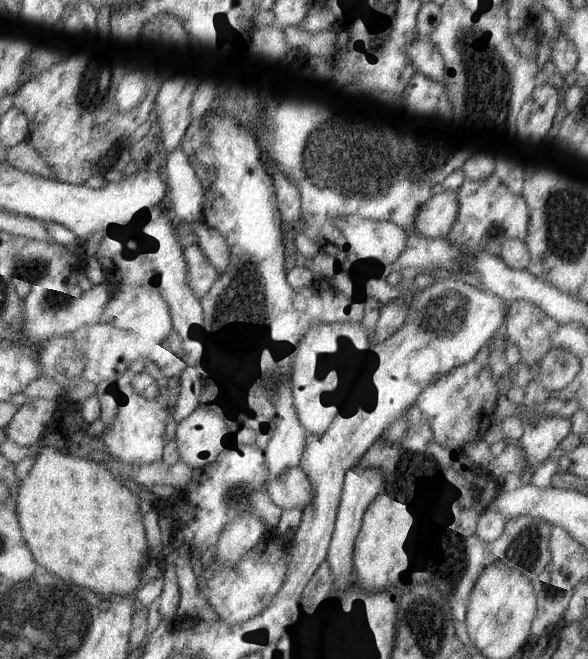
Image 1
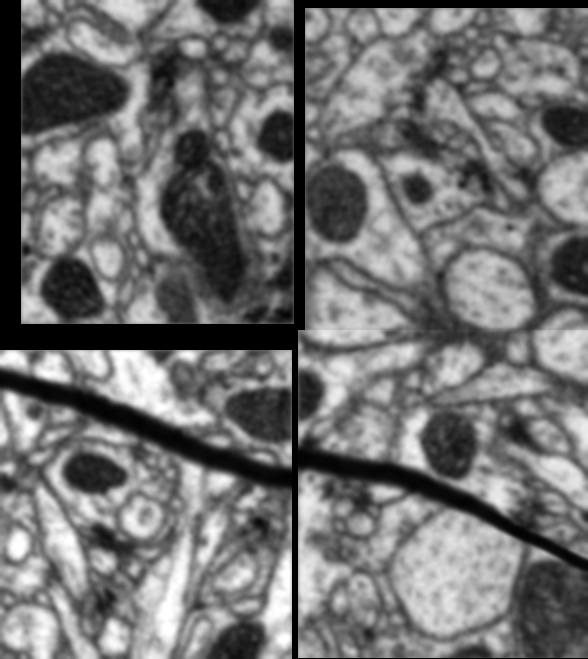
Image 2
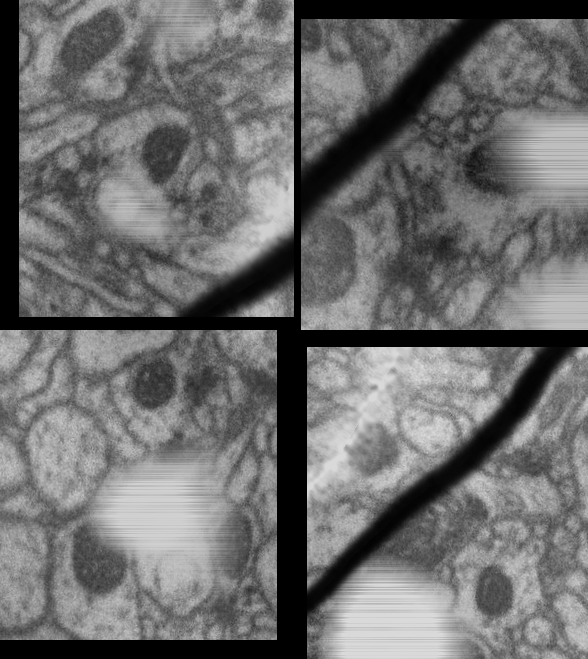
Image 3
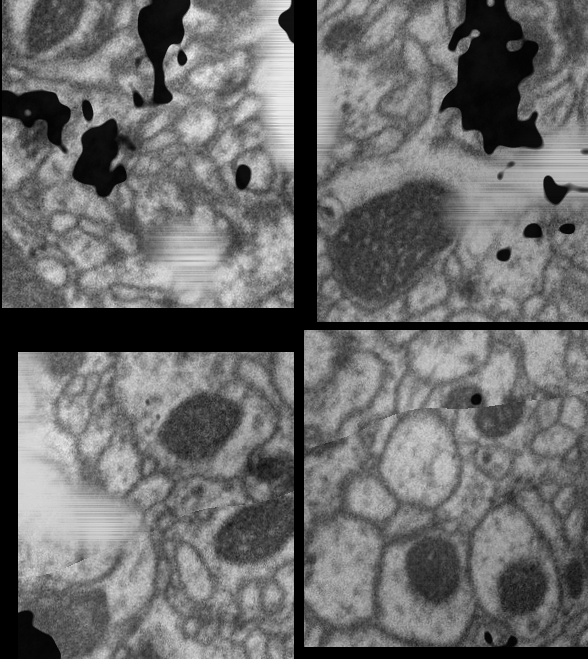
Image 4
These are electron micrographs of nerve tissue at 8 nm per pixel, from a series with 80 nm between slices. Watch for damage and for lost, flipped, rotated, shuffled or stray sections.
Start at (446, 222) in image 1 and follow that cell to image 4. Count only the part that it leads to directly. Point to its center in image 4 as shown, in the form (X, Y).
(431, 290)

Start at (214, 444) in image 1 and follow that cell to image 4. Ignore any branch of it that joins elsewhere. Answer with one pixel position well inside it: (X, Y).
(154, 489)

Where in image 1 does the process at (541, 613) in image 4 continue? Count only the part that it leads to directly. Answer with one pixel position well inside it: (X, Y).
(500, 610)

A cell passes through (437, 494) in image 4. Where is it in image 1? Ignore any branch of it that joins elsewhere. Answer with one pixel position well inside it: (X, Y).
(386, 546)

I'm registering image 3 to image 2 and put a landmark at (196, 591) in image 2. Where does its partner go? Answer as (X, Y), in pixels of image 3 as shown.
(50, 269)

